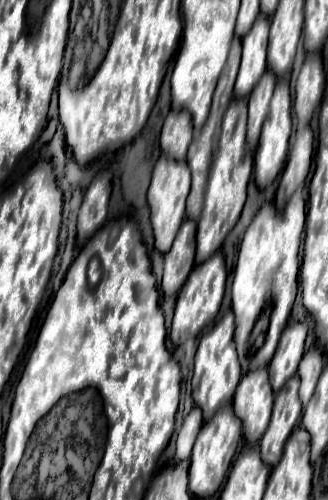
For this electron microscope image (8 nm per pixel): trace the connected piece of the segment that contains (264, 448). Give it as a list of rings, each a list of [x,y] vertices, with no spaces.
[[[295,374],[295,380],[287,380],[287,388],[283,388],[283,392],[277,392],[275,396],[271,422],[259,442],[261,458],[269,466],[279,462],[287,436],[301,420],[301,402],[297,396],[297,388],[299,388],[299,376]]]

